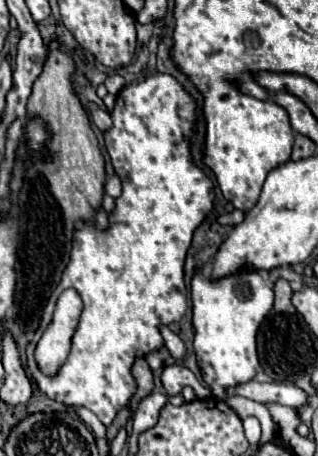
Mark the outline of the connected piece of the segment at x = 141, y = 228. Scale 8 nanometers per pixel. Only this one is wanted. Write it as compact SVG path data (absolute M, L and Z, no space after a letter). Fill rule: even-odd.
M153 73L141 83L127 85L119 91L115 109L111 113L113 127L105 133L105 145L111 155L113 167L123 183L121 197L115 199L115 209L109 213L109 229L95 231L95 221L83 221L75 229L71 259L61 275L59 285L51 293L43 307L39 329L27 345L27 371L39 385L39 389L63 403L73 407L91 409L103 425L111 425L117 411L127 407L137 391L137 383L131 375L131 367L137 355L145 357L151 351L163 347L161 325L177 323L187 309L188 290L183 281L183 263L191 245L195 229L213 207L213 183L191 159L191 139L197 123L197 101L185 91L185 87L167 73ZM63 289L77 289L83 299L83 313L79 319L77 333L73 335L73 347L69 359L55 377L45 377L33 359L35 345L51 321L55 301Z

